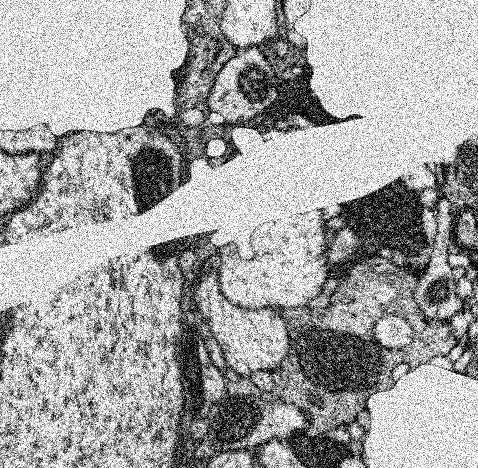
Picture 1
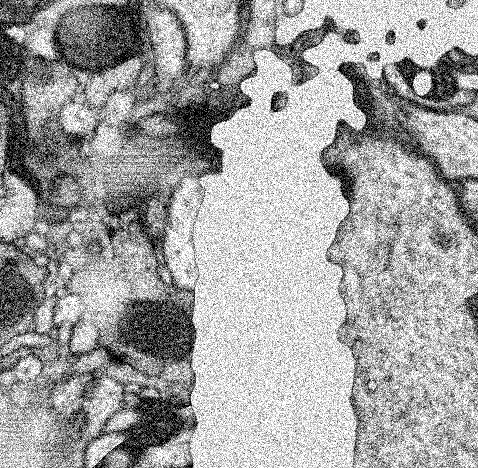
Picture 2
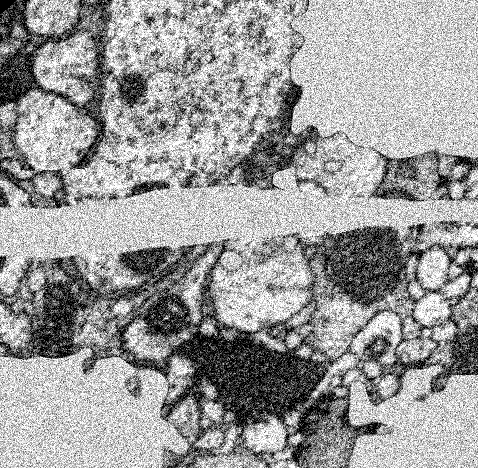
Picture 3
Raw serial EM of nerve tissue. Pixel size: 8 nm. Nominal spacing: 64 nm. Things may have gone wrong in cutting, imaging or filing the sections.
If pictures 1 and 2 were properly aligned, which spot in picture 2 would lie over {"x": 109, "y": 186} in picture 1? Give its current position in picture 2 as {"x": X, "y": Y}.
{"x": 380, "y": 209}

